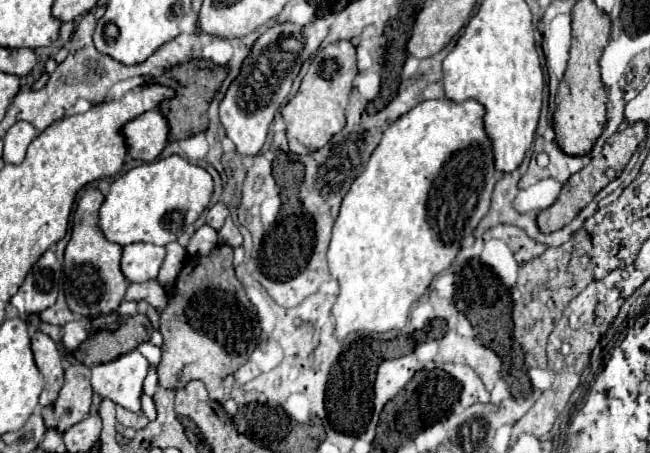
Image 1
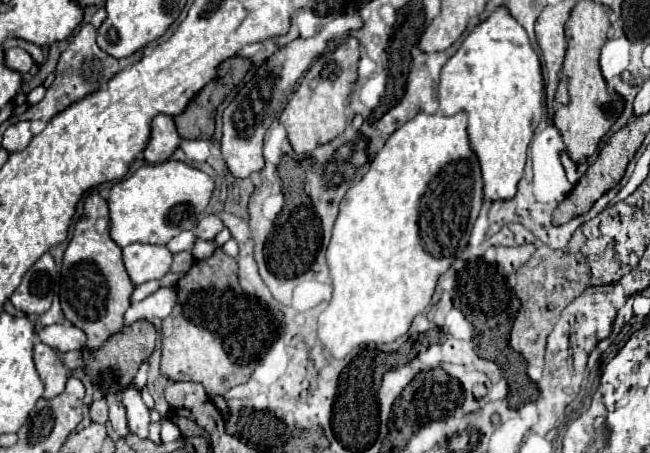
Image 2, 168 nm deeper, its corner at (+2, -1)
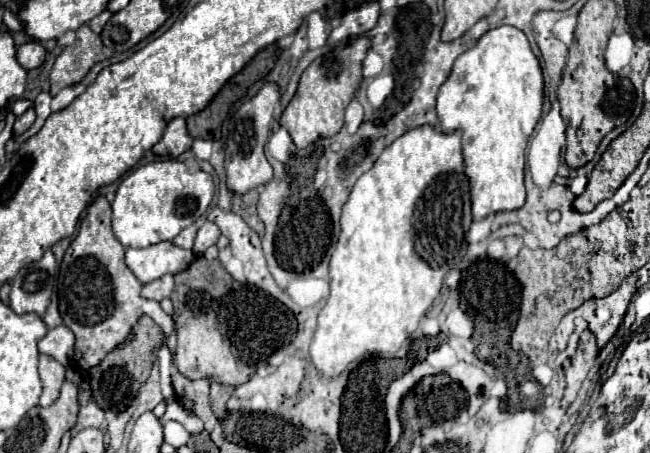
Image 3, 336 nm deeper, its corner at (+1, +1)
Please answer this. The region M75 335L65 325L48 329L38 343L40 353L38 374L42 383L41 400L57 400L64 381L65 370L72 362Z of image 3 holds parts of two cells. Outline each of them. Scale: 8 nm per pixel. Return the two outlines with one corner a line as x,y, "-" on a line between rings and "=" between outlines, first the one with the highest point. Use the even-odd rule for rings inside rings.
65,325
48,329
47,334
38,343
40,354
51,356
63,366
70,365
74,354
75,335
=
40,354
38,361
38,374
42,383
41,400
57,400
64,381
66,366
63,366
51,356

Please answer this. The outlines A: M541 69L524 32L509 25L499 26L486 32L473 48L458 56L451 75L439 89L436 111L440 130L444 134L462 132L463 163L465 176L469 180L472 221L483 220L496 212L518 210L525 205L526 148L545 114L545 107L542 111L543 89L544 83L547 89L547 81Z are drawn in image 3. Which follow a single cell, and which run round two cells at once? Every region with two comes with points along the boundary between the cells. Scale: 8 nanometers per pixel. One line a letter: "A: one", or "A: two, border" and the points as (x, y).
A: one

